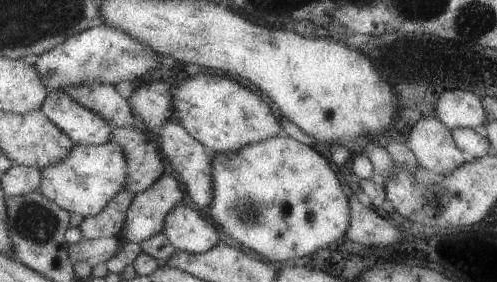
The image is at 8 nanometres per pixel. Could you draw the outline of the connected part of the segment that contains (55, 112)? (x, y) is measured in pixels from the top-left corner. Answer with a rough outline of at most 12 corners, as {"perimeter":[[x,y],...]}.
{"perimeter":[[52,91],[41,108],[77,145],[113,140],[100,113]]}

